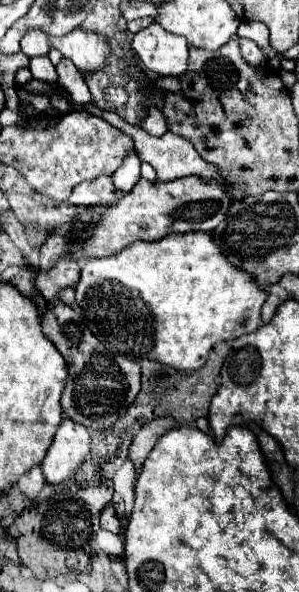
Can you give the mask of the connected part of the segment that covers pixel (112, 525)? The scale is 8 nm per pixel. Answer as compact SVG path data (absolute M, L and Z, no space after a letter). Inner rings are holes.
M108 505L108 507L102 511L100 527L102 527L102 529L108 529L108 531L112 531L112 533L122 533L122 523L120 523L120 519L116 517L116 511L114 511L112 505Z

